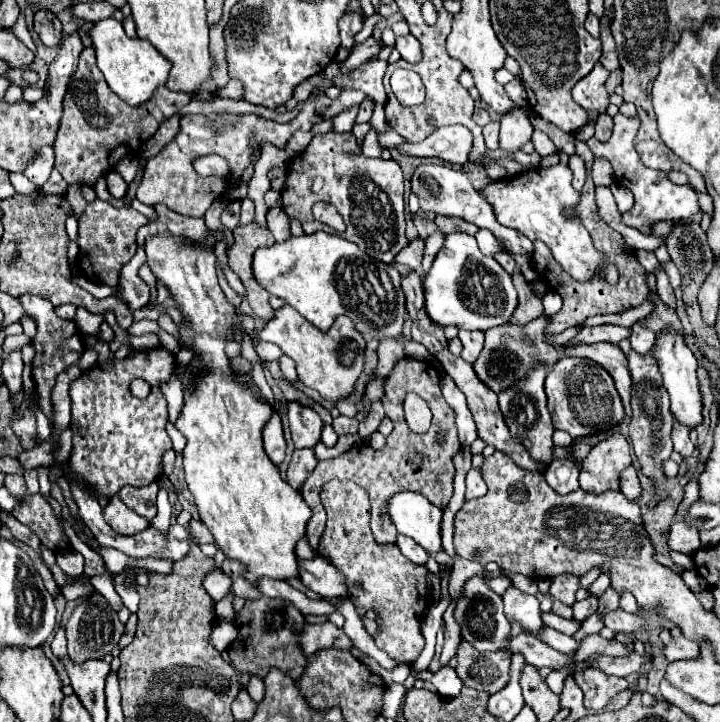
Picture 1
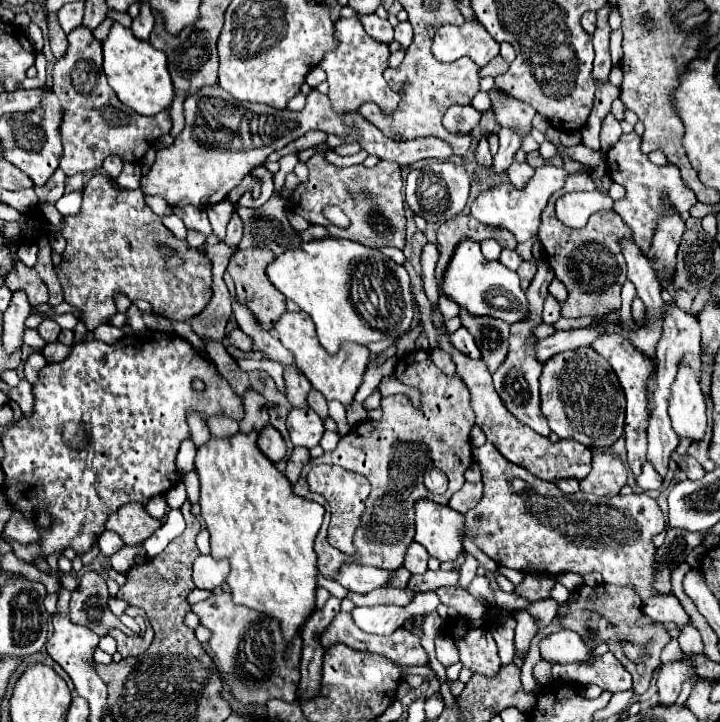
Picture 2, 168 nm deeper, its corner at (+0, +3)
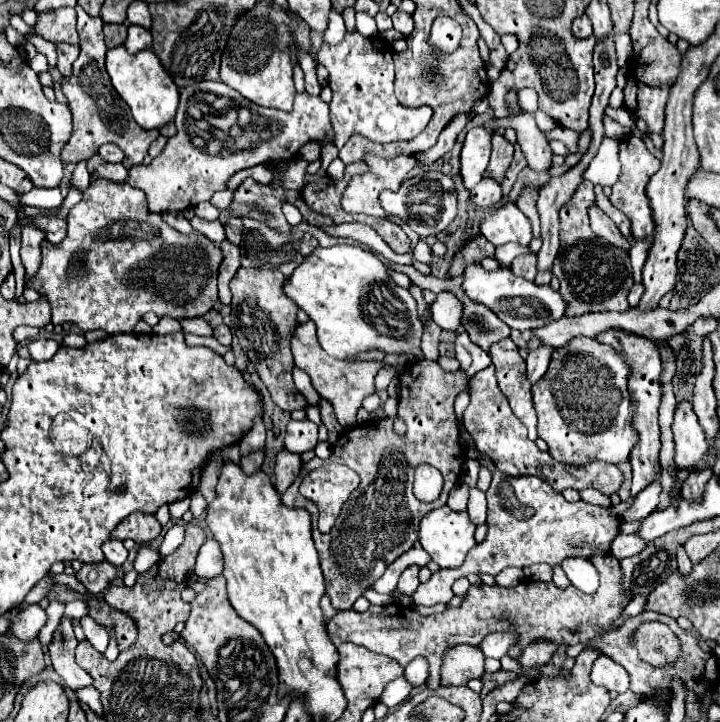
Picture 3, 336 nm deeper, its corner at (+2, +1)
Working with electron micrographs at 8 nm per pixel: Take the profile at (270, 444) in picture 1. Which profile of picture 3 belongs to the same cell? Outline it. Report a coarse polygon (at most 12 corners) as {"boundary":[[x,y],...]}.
{"boundary":[[266,451],[242,455],[240,465],[250,475],[262,467]]}

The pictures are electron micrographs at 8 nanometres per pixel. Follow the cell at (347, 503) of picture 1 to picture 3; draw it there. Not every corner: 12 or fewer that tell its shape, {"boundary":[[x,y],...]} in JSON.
{"boundary":[[324,463],[310,471],[300,493],[320,509],[318,529],[334,527],[358,475]]}

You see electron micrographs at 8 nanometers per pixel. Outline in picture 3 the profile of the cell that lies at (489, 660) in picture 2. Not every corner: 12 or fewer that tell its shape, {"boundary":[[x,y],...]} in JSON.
{"boundary":[[456,645],[444,657],[442,685],[486,673],[480,647]]}

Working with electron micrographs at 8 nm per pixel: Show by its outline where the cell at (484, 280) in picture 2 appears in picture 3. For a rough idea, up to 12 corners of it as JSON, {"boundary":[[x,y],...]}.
{"boundary":[[466,265],[462,289],[510,329],[544,327],[566,303],[510,269]]}

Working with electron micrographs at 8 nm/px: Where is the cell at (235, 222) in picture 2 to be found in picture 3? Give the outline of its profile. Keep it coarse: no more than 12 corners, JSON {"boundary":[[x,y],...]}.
{"boundary":[[222,241],[220,303],[230,303],[228,283],[240,267],[238,245]]}

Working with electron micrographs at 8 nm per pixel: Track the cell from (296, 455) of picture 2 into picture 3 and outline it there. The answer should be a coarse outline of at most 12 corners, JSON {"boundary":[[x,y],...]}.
{"boundary":[[282,449],[276,457],[274,485],[284,493],[300,473],[300,455]]}

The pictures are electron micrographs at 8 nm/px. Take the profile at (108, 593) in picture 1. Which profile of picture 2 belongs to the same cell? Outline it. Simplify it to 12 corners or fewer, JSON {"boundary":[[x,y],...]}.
{"boundary":[[12,511],[4,535],[20,543],[38,541],[34,523]]}

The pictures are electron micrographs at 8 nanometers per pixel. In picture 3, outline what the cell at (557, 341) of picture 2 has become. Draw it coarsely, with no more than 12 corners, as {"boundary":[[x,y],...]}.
{"boundary":[[542,345],[528,353],[526,373],[530,383],[542,379],[552,347]]}

